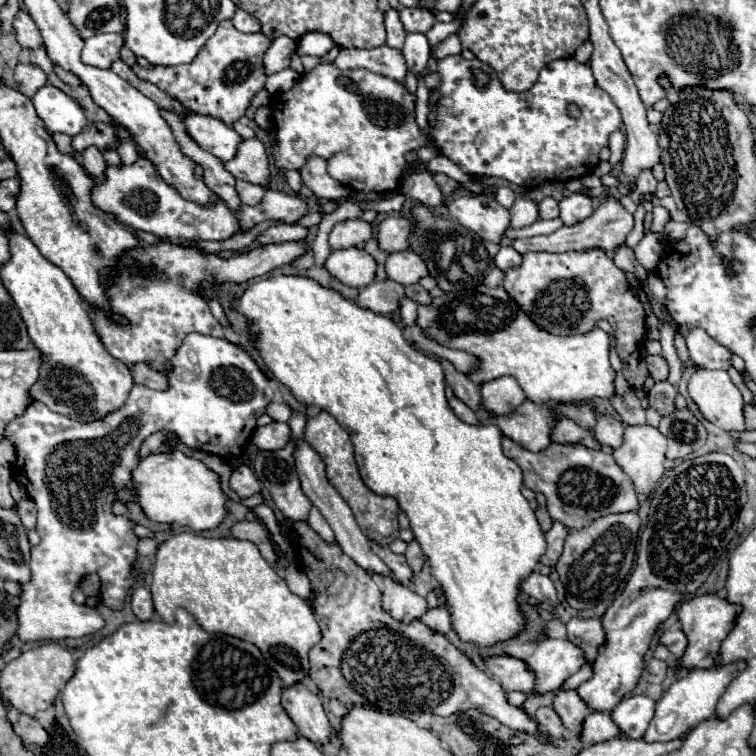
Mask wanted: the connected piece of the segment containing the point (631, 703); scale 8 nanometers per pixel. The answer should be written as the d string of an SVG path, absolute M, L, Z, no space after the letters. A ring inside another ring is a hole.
M647 696L623 698L611 712L613 722L621 728L621 738L641 738L653 718L655 702Z

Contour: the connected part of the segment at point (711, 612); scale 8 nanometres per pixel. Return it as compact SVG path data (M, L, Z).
M715 594L695 596L695 598L687 600L687 602L683 602L677 616L681 620L681 630L685 632L689 644L687 644L685 652L683 652L683 656L679 658L679 668L685 668L685 670L695 670L697 668L699 670L699 668L715 666L719 646L727 638L727 634L731 632L737 614L739 614L739 606L729 604L723 598L717 598Z

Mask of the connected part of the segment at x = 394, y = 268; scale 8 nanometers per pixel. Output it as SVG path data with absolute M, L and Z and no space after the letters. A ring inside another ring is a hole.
M405 250L405 252L393 252L387 256L385 272L389 280L399 282L401 286L409 286L419 282L419 278L427 276L427 266L421 256L417 256L411 250Z

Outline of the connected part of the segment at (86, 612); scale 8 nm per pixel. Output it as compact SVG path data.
M197 332L185 336L175 358L171 360L171 370L167 372L167 378L171 384L169 390L157 392L147 386L135 384L127 402L117 408L117 412L109 412L109 416L91 422L79 422L49 410L41 402L31 402L21 416L7 424L5 436L11 438L17 450L13 474L15 480L25 486L25 490L37 504L37 532L41 536L41 542L37 546L31 546L31 580L21 584L21 604L17 608L17 636L21 642L81 638L87 634L95 634L105 626L105 620L97 608L79 606L71 598L73 586L77 586L79 580L89 572L101 578L103 602L111 608L123 606L127 592L137 582L133 578L133 562L137 556L139 538L133 534L133 522L127 516L111 514L111 502L119 488L127 484L131 486L131 478L127 480L127 466L129 472L135 468L139 446L149 434L167 430L177 434L177 438L189 448L203 450L221 458L237 456L241 452L241 446L253 434L257 418L265 412L267 404L273 398L273 390L267 376L259 370L259 366L241 346L235 346L225 338L203 336Z

